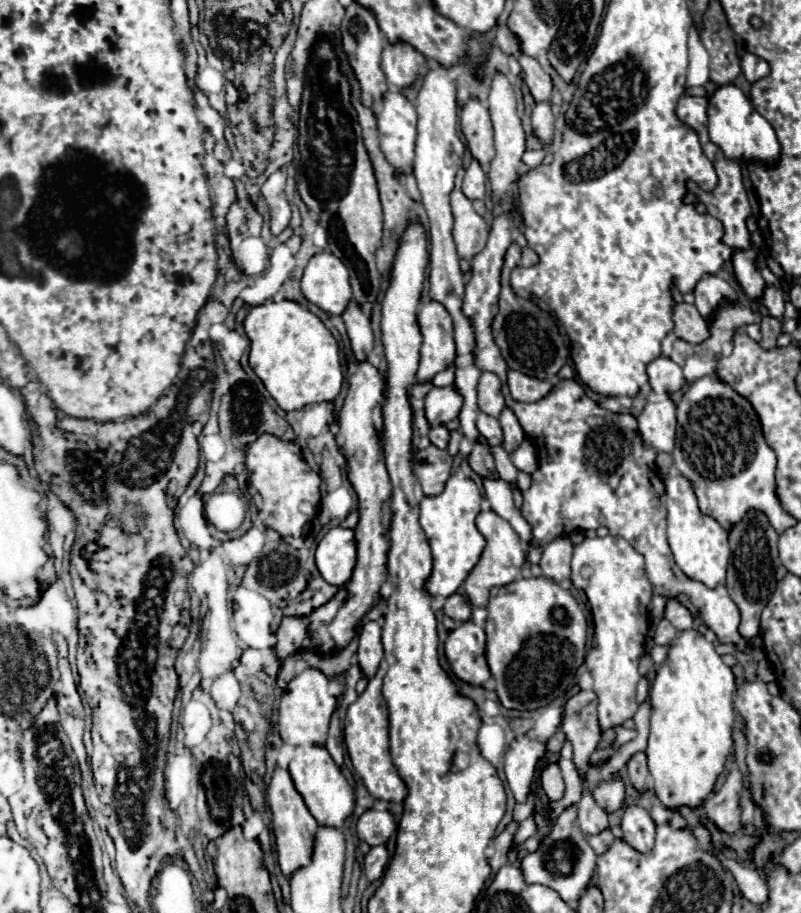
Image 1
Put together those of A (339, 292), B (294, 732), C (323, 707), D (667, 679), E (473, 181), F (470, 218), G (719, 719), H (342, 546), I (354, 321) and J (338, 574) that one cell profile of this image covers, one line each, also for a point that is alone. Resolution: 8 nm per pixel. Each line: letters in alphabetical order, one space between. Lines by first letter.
A
B C
D G
E
F
H J
I

